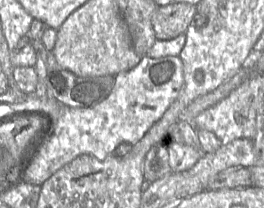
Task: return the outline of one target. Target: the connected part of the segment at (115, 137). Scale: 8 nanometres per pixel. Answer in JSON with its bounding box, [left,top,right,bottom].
[24,40,184,186]

